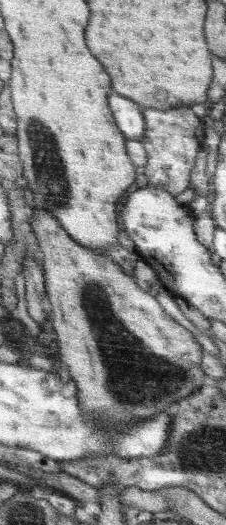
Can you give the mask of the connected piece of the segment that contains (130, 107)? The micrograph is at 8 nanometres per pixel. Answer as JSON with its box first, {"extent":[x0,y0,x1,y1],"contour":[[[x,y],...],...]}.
{"extent":[112,93,144,140],"contour":[[[112,93],[112,115],[115,115],[116,123],[119,124],[119,130],[130,139],[140,140],[143,137],[144,117],[140,111],[140,105],[132,103],[130,99]]]}

